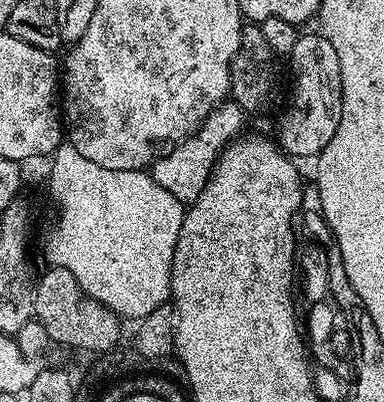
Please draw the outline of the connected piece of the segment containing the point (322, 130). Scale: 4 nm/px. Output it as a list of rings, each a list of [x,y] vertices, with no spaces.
[[[303,32],[298,38],[296,47],[288,54],[290,69],[294,72],[294,94],[290,97],[290,106],[286,114],[278,121],[278,137],[276,144],[287,157],[299,159],[298,157],[317,158],[324,147],[336,135],[336,127],[340,127],[340,111],[342,110],[342,80],[340,79],[340,59],[336,59],[336,47],[328,43],[328,39],[322,36],[321,32]]]

